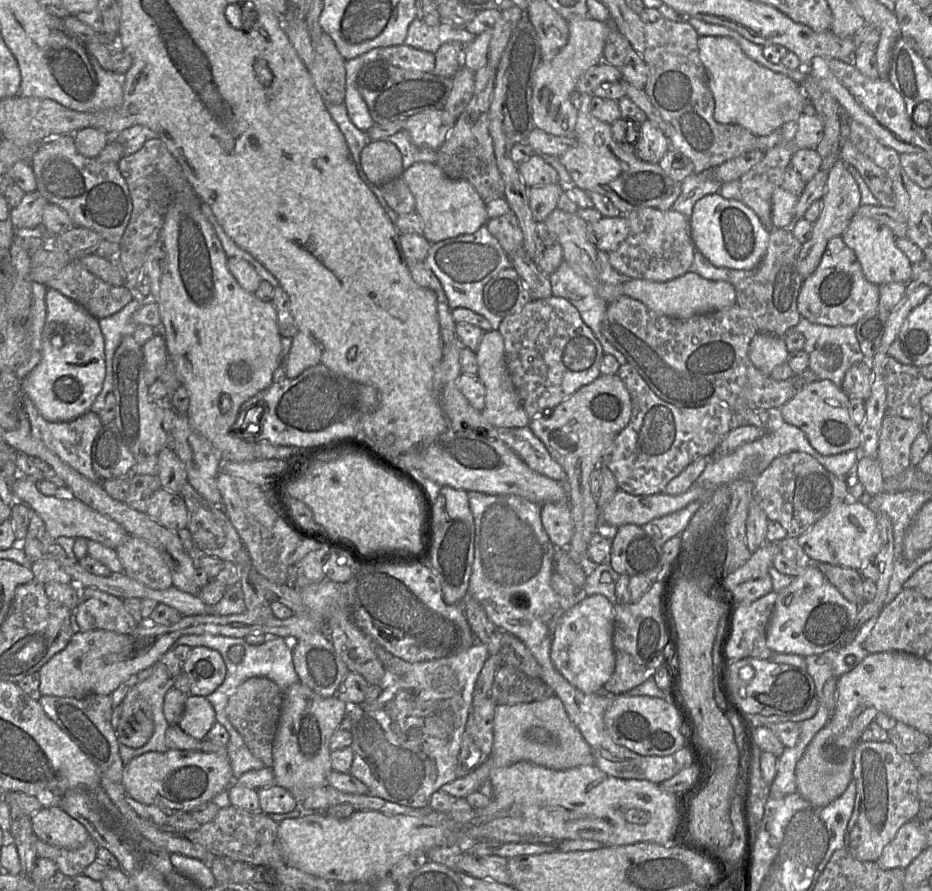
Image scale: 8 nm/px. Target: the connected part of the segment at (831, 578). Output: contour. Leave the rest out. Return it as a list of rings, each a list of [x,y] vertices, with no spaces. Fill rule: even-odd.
[[[814,563],[828,581],[851,603],[864,604],[863,576],[860,570],[826,563]]]

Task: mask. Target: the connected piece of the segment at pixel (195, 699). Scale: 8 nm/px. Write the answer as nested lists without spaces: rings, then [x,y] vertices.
[[[189,695],[177,725],[188,735],[202,740],[215,722],[216,713],[207,697]]]

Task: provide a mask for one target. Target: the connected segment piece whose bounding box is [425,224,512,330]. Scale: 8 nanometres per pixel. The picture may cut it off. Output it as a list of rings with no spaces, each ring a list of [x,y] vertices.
[[[487,224],[482,225],[473,234],[464,234],[431,244],[425,263],[439,279],[448,304],[455,308],[468,308],[486,318],[492,330],[498,330],[504,317],[490,312],[483,301],[486,283],[500,271],[512,266],[510,256],[499,241],[490,233]]]

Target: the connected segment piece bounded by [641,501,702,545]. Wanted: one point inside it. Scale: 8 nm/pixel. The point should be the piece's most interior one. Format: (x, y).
(662, 529)

